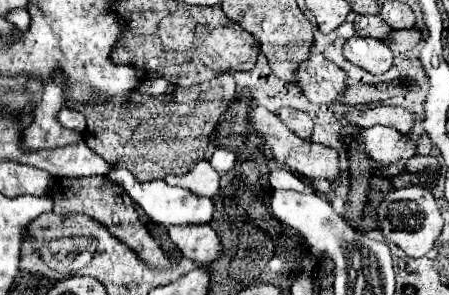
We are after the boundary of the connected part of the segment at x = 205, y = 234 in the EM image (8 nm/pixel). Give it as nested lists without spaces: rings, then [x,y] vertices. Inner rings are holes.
[[[206,223],[206,225],[180,225],[180,227],[170,227],[168,229],[170,239],[176,243],[182,255],[202,263],[208,267],[212,261],[216,261],[222,253],[220,239],[216,231]]]

